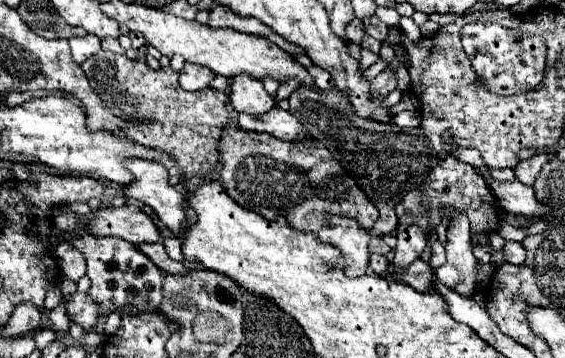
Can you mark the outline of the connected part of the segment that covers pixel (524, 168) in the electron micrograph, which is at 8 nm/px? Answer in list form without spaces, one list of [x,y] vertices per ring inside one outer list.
[[[546,154],[534,156],[534,158],[530,158],[530,160],[522,160],[522,162],[518,162],[518,166],[514,168],[514,174],[516,174],[516,178],[518,178],[522,184],[532,186],[538,170],[540,170],[542,164],[546,164],[546,162],[548,162],[548,156],[546,156]]]

